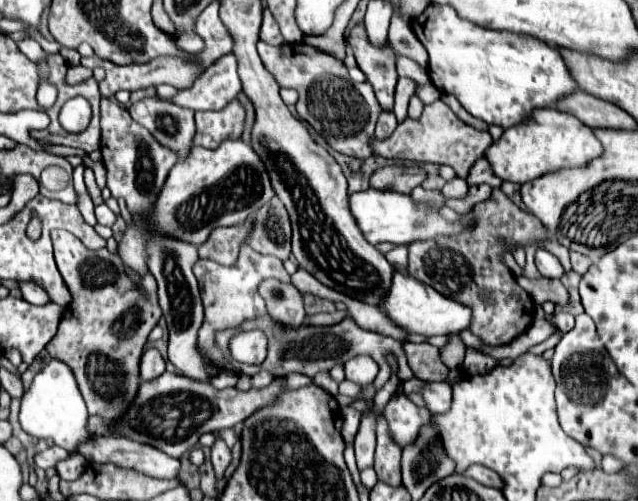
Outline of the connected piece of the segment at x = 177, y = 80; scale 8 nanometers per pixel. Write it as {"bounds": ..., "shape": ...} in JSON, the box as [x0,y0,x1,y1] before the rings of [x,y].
{"bounds":[86,58,196,96],"shape":[[[156,58],[146,64],[136,66],[118,66],[114,62],[90,60],[86,66],[102,66],[106,68],[106,88],[100,88],[102,96],[114,96],[120,90],[142,90],[154,84],[172,84],[176,88],[190,88],[196,74],[192,74],[192,66],[184,66],[178,58]]]}

